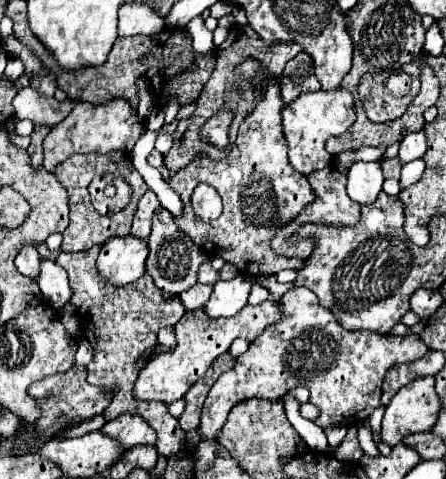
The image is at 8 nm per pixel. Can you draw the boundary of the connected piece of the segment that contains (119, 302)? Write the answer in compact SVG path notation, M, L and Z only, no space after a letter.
M93 246L85 252L73 252L73 254L67 254L67 252L61 252L59 258L55 260L59 266L63 266L69 274L69 286L73 290L73 296L69 300L69 304L73 304L77 308L77 314L81 318L81 326L83 326L83 334L87 336L87 340L93 344L93 360L91 364L87 366L87 382L93 384L93 386L101 386L105 390L121 390L121 392L115 392L115 396L111 396L111 402L109 406L105 408L103 416L105 420L115 420L117 416L121 414L137 414L141 416L145 422L149 422L151 428L155 428L157 436L159 436L159 454L163 456L173 456L181 450L181 446L185 444L185 432L181 430L179 422L169 414L167 410L167 404L163 402L145 402L145 400L137 400L133 396L133 386L135 386L135 380L137 380L137 374L143 370L143 366L149 362L147 360L147 350L153 350L155 344L157 344L157 332L159 328L163 326L173 326L175 322L179 322L179 318L185 314L185 306L181 302L179 296L175 294L169 294L169 292L161 292L155 284L153 284L153 278L145 272L145 276L141 276L137 282L129 284L129 286L123 286L123 288L115 288L115 286L101 286L101 280L99 280L99 274L97 274L97 266L95 266L95 260L99 256L99 246Z

